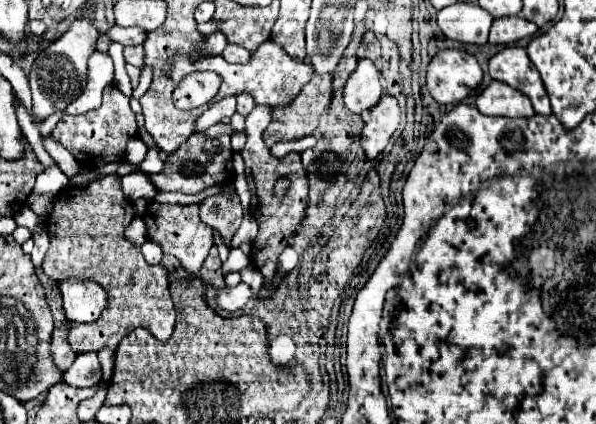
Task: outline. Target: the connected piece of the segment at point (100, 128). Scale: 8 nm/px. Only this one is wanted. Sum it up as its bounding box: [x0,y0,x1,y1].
[52,85,136,169]

